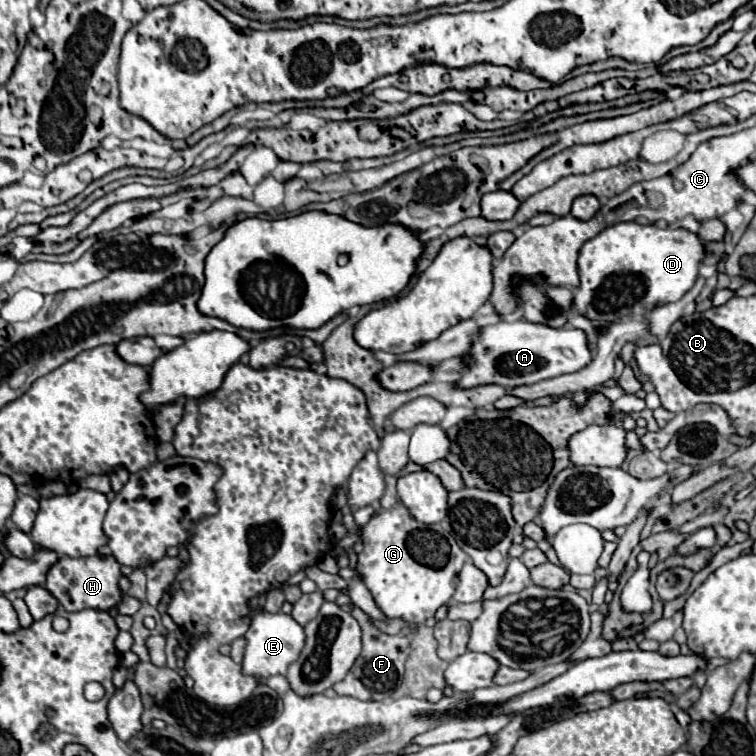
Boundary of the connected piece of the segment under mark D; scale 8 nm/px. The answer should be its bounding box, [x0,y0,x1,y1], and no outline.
[573,223,705,323]

